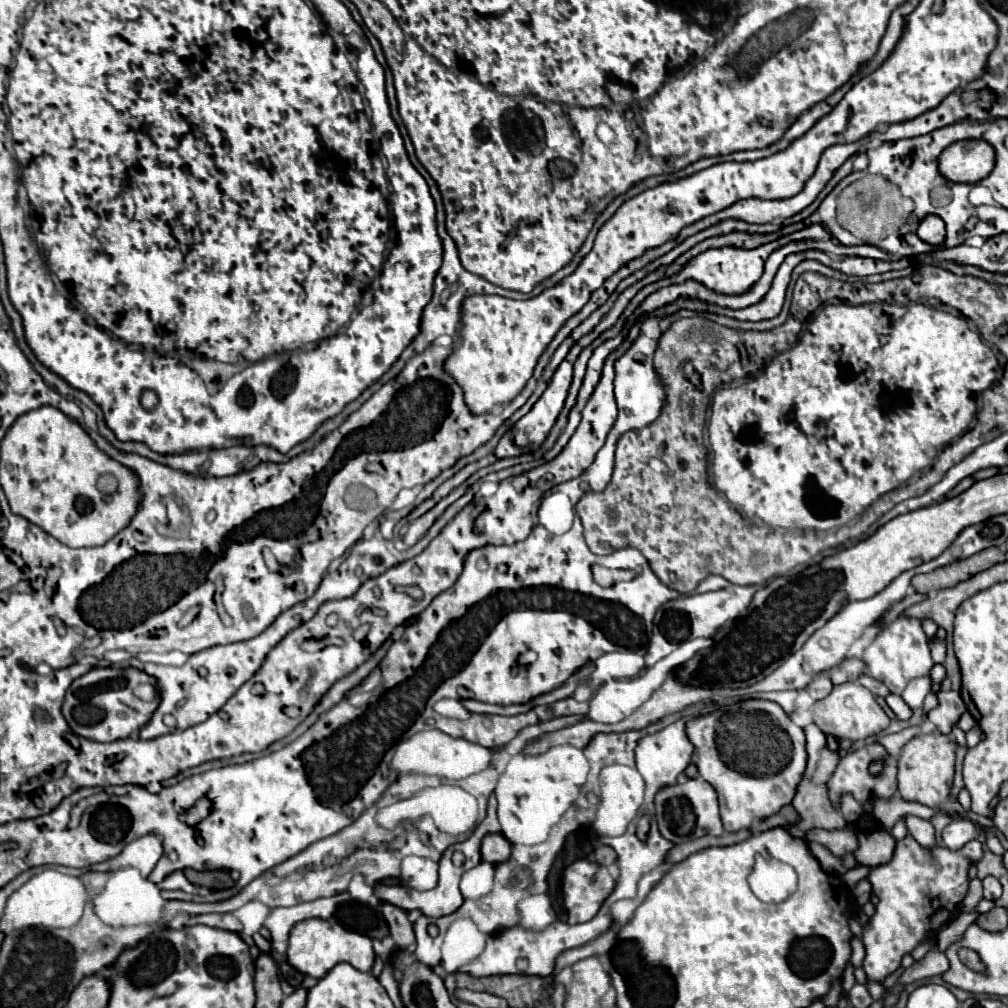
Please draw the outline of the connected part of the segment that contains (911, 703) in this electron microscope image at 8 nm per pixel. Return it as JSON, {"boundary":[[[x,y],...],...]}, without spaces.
{"boundary":[[[920,677],[920,679],[912,679],[906,689],[902,691],[902,699],[904,703],[914,711],[920,709],[924,703],[924,697],[930,693],[930,677]]]}

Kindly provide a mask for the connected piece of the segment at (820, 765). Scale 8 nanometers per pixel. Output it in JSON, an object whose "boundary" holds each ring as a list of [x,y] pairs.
{"boundary":[[[810,723],[806,729],[806,753],[808,753],[808,763],[806,763],[806,771],[804,771],[804,777],[796,789],[796,795],[794,795],[794,801],[792,805],[796,807],[796,811],[800,813],[800,821],[792,827],[788,827],[788,831],[796,837],[804,837],[808,829],[816,829],[816,827],[822,827],[822,829],[842,829],[846,825],[844,817],[832,807],[830,799],[828,799],[828,781],[838,765],[838,753],[832,753],[828,747],[826,747],[826,735],[814,725]]]}

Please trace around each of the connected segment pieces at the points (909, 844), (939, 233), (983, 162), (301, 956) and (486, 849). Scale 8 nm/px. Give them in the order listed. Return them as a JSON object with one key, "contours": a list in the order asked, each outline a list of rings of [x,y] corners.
{"contours":[[[[908,835],[896,843],[890,863],[878,865],[870,871],[868,881],[874,887],[878,905],[870,925],[864,927],[864,971],[868,981],[884,981],[900,967],[902,955],[912,953],[912,949],[928,937],[932,927],[938,931],[942,923],[936,923],[938,917],[932,919],[936,913],[946,913],[946,917],[950,917],[948,913],[956,911],[956,905],[966,895],[968,887],[968,863],[972,859],[982,859],[982,849],[982,843],[974,839],[960,851],[948,851],[946,847],[934,847],[928,851]]],[[[926,215],[918,225],[918,237],[930,245],[942,245],[944,241],[944,221],[938,215]]],[[[984,139],[956,141],[940,155],[940,173],[954,183],[978,183],[996,165],[996,151]]],[[[306,919],[296,923],[296,927],[292,927],[290,931],[286,961],[300,973],[320,979],[336,963],[342,963],[342,961],[350,963],[358,971],[370,971],[374,963],[374,949],[372,949],[372,941],[366,935],[344,931],[338,923],[328,923],[324,919]]],[[[492,833],[492,835],[486,835],[482,839],[482,861],[486,863],[504,863],[508,857],[510,857],[510,849],[512,845],[500,835],[500,833]]]]}

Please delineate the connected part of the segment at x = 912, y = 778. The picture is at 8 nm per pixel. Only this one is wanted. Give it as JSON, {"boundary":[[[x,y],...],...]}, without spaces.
{"boundary":[[[928,733],[910,739],[902,747],[902,755],[898,759],[898,791],[906,801],[918,801],[926,807],[938,809],[950,795],[954,781],[954,761],[956,761],[956,745],[948,735]]]}

